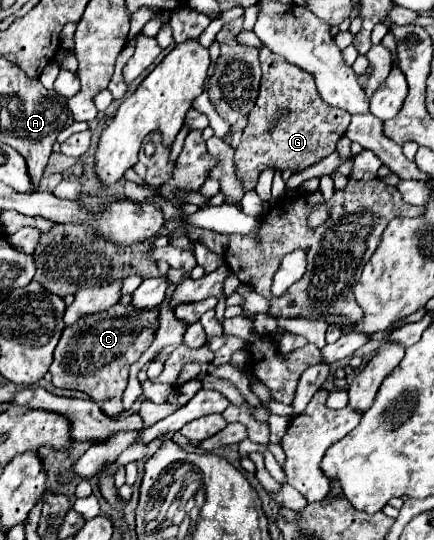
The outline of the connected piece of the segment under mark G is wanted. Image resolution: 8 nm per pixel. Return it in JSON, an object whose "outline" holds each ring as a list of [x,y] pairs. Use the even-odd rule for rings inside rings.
{"outline":[[[270,48],[260,50],[262,62],[262,86],[254,110],[250,112],[248,126],[244,128],[242,140],[236,146],[234,168],[236,180],[244,192],[254,190],[262,170],[292,170],[294,174],[320,162],[336,150],[336,142],[342,138],[350,124],[350,114],[328,106],[318,90],[312,74],[284,62],[280,54]]]}

